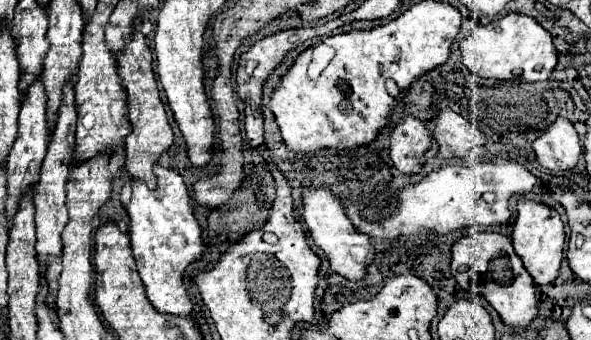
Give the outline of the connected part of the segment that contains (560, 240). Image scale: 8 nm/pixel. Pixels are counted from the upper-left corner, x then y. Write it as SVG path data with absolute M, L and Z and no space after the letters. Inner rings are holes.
M519 200L517 220L513 226L513 248L523 260L525 270L531 274L537 286L553 284L559 274L561 260L563 260L563 248L565 248L565 230L563 230L563 222L559 214L545 204L537 204L531 200Z

